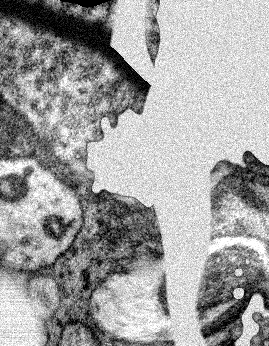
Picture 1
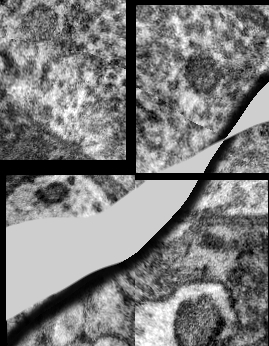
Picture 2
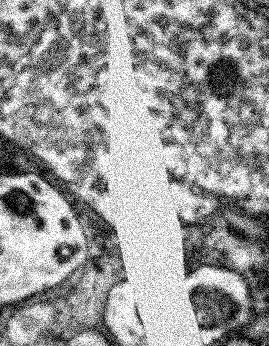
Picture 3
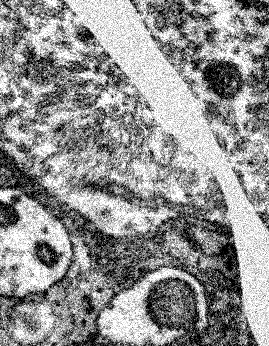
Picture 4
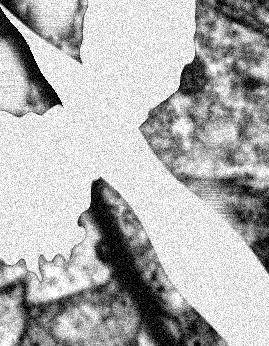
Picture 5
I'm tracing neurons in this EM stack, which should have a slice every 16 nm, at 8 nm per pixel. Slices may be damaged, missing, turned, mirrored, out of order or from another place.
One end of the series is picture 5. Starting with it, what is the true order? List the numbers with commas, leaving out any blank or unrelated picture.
5, 3, 2, 1, 4

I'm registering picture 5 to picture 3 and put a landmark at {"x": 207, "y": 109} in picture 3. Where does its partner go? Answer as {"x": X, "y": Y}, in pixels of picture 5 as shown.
{"x": 171, "y": 105}

